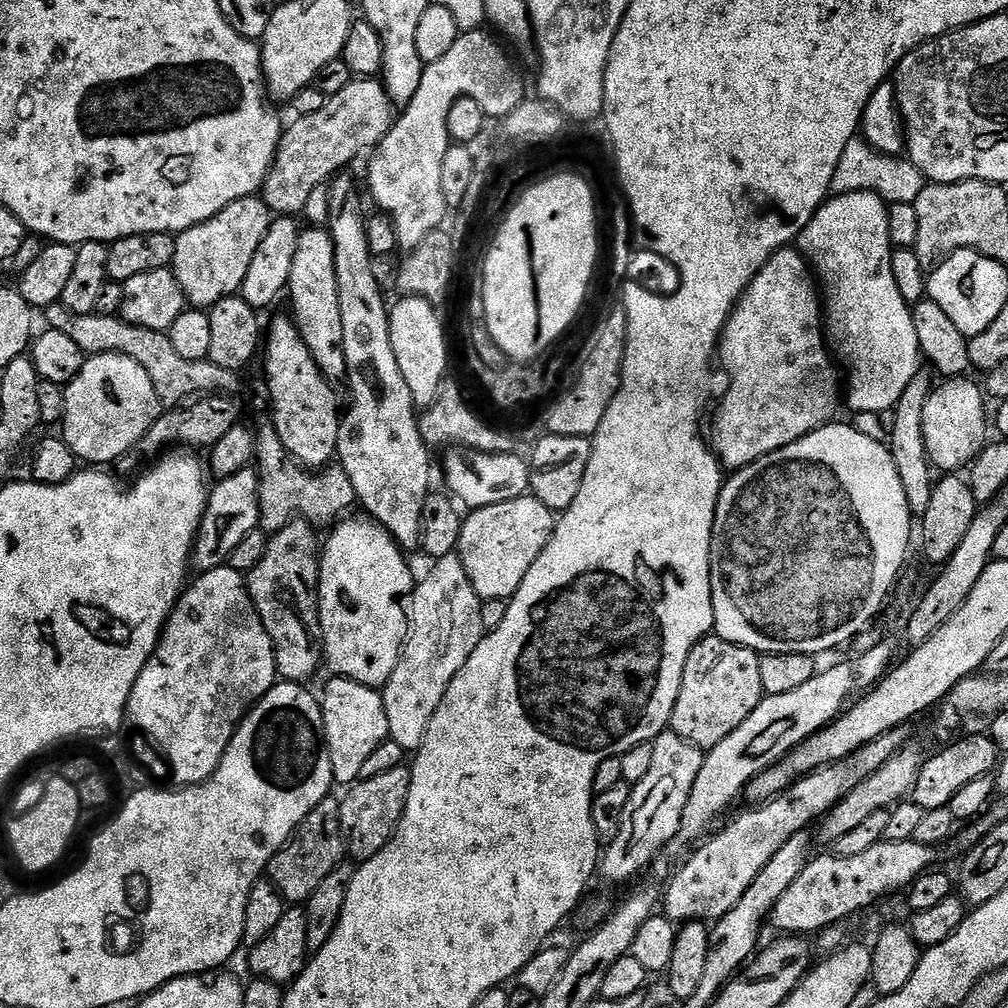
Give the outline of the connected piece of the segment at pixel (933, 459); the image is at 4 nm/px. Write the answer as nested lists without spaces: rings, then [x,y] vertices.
[[[948,378],[940,382],[944,384],[937,383],[928,393],[926,410],[922,410],[922,434],[926,438],[928,459],[933,469],[944,474],[967,469],[990,440],[990,412],[984,409],[986,393],[977,381],[975,384],[968,379]]]

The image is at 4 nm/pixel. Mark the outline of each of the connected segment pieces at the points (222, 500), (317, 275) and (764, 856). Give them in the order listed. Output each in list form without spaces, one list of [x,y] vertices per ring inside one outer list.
[[[255,467],[242,468],[234,474],[217,479],[215,483],[211,485],[208,505],[200,529],[196,532],[196,542],[192,546],[190,564],[197,573],[225,567],[238,542],[242,542],[250,530],[260,526],[260,473]]]
[[[308,226],[301,231],[286,296],[287,299],[292,299],[291,319],[296,321],[302,342],[306,342],[326,382],[333,386],[347,385],[348,363],[342,342],[342,310],[338,306],[338,274],[334,270],[331,231],[320,226]]]
[[[903,727],[895,728],[893,732],[882,734],[874,742],[862,746],[857,752],[852,752],[846,759],[834,760],[831,764],[814,769],[807,776],[800,777],[791,788],[781,792],[780,795],[772,797],[771,800],[761,803],[759,806],[752,806],[749,812],[738,813],[717,836],[709,835],[703,841],[705,844],[681,866],[680,873],[677,876],[675,873],[667,881],[666,891],[662,896],[663,915],[673,922],[715,922],[727,914],[731,908],[738,906],[738,898],[742,898],[742,894],[746,894],[746,890],[750,890],[750,882],[754,882],[754,878],[758,878],[758,874],[764,869],[766,862],[770,862],[770,858],[774,858],[774,854],[791,836],[805,831],[809,827],[807,824],[812,822],[814,824],[835,804],[842,802],[842,798],[846,798],[846,794],[850,794],[850,790],[854,790],[854,786],[858,786],[858,782],[862,782],[874,770],[881,768],[906,743],[904,731]]]

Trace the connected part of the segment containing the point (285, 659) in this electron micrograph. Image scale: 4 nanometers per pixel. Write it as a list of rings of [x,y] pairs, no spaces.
[[[294,519],[282,530],[278,530],[268,541],[262,562],[247,573],[248,593],[270,634],[270,642],[276,659],[276,671],[284,682],[308,682],[322,668],[322,637],[320,635],[320,557],[322,544],[316,541],[317,529],[308,521]]]

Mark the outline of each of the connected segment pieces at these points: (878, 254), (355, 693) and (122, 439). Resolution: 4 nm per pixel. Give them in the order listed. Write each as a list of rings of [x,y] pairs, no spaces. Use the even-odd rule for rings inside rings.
[[[872,191],[833,195],[824,201],[814,218],[810,218],[798,241],[799,251],[822,289],[822,320],[831,351],[844,359],[844,368],[848,371],[846,404],[852,407],[853,413],[895,408],[902,398],[902,390],[906,390],[922,362],[912,308],[902,298],[898,282],[894,282],[888,210],[889,205]]]
[[[332,678],[332,681],[324,688],[322,707],[324,709],[324,741],[330,754],[332,779],[337,785],[351,786],[360,780],[362,762],[366,762],[366,758],[370,758],[370,754],[374,754],[374,750],[378,750],[378,746],[382,746],[382,742],[389,739],[384,697],[375,688],[367,688],[366,685],[353,680]]]
[[[117,352],[88,356],[82,370],[64,388],[62,435],[81,461],[89,460],[92,466],[108,466],[111,460],[139,445],[157,415],[154,382],[150,382],[150,374],[142,370],[137,360]]]

